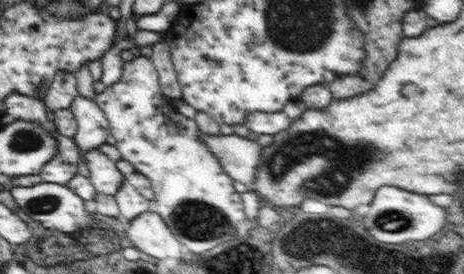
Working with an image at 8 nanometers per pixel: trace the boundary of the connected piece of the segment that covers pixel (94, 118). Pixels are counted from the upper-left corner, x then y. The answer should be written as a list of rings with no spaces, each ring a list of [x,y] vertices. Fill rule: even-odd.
[[[77,95],[70,109],[78,122],[77,134],[73,136],[75,145],[81,149],[81,159],[87,152],[105,144],[110,133],[109,121],[94,99]]]

